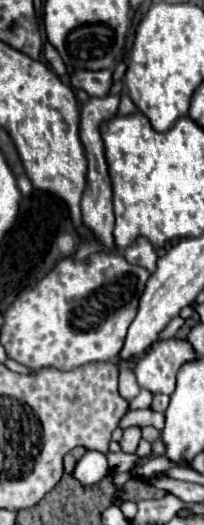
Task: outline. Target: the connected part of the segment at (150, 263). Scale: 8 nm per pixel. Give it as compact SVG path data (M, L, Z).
M137 239L131 247L123 249L123 257L127 261L135 261L137 265L143 265L147 271L155 271L155 263L157 263L157 253L153 249L153 245L147 241L147 239Z

